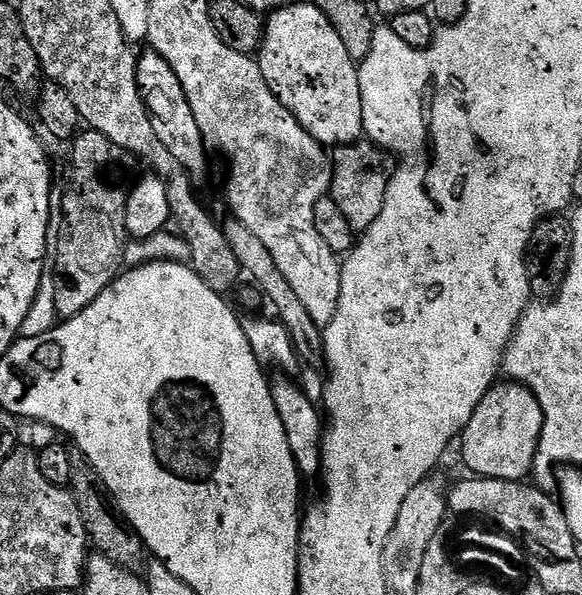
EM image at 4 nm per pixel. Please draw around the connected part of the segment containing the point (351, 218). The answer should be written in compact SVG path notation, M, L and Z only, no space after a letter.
M367 139L354 145L341 145L337 153L340 154L337 157L335 154L332 161L330 196L338 207L338 211L346 215L346 223L350 223L354 231L363 231L376 222L378 215L382 215L390 180L389 158L380 146L373 145Z

